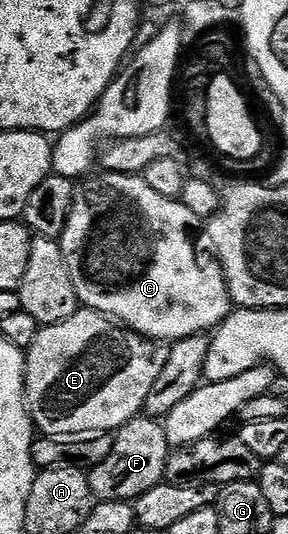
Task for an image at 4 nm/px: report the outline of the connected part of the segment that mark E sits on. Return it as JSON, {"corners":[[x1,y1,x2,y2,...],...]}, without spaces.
{"corners":[[79,309,71,317,67,317,67,321,42,327,29,350,25,352,25,401,29,405,29,415,33,418,34,428,45,437,84,437,90,433,116,432,118,427,142,414,147,393,151,393,151,385,155,385,159,373,163,373,163,365,167,365,168,356,169,347,164,342,146,339,145,336,138,335,136,331,131,331,124,325,118,325,109,316,101,315,97,311]]}

